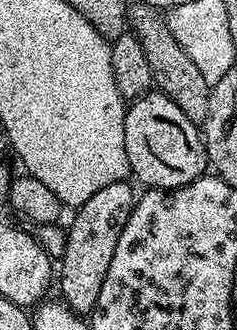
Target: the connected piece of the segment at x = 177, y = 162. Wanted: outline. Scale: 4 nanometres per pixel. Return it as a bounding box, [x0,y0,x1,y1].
[124,89,208,189]

